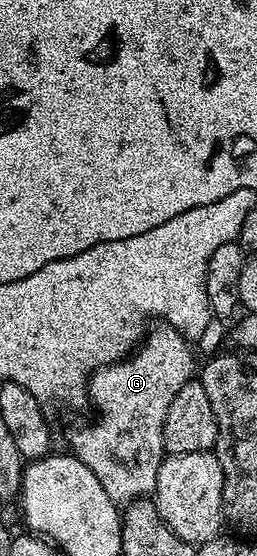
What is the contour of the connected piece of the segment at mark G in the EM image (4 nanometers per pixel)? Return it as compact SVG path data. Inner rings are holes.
M156 324L145 333L142 341L126 358L113 362L110 366L102 366L88 380L88 397L91 405L96 405L97 418L80 426L68 442L71 453L75 454L94 476L106 488L106 496L117 504L127 504L138 498L148 498L155 491L158 480L158 468L166 457L164 452L164 425L166 412L170 412L170 404L187 382L193 381L198 370L198 361L192 355L189 339L167 324Z

